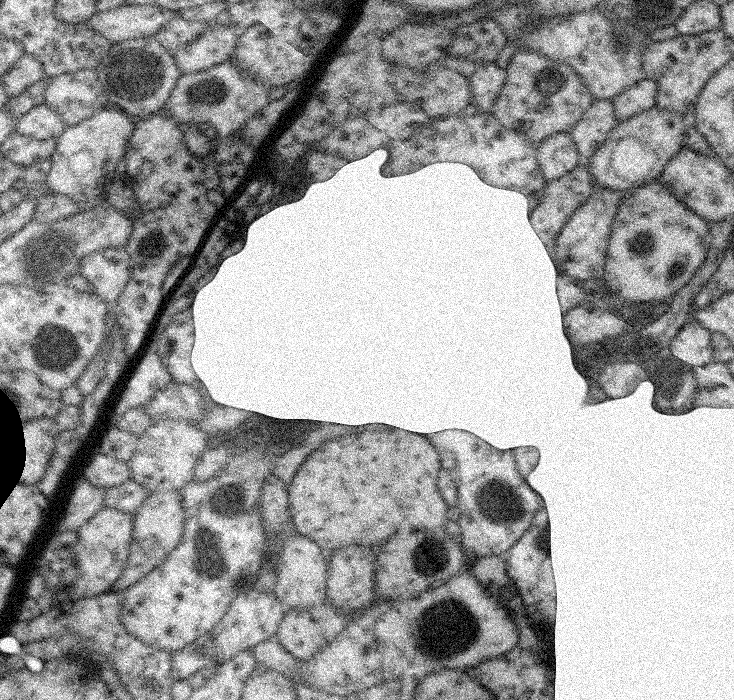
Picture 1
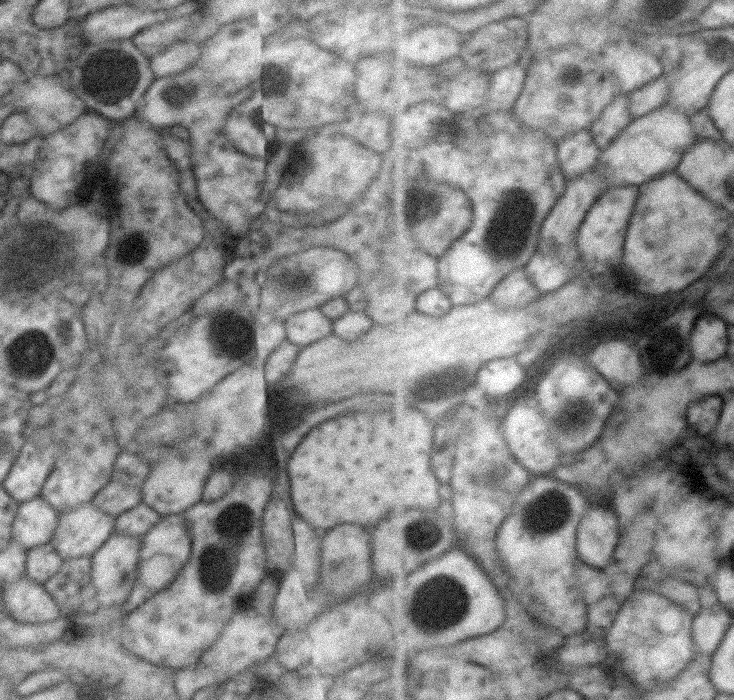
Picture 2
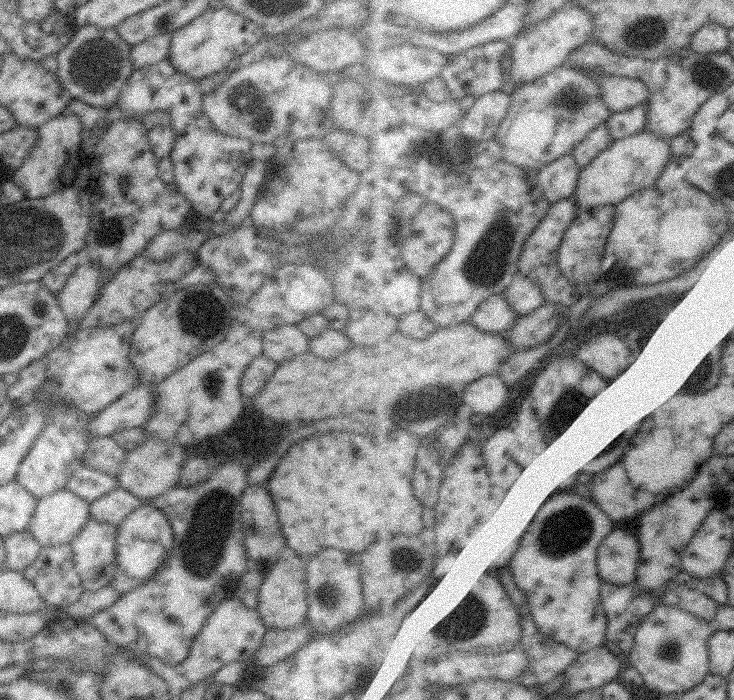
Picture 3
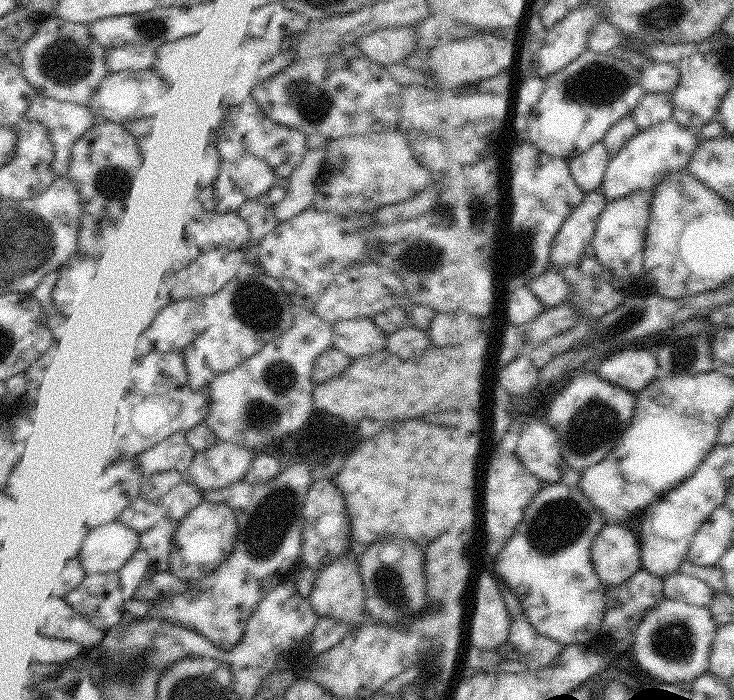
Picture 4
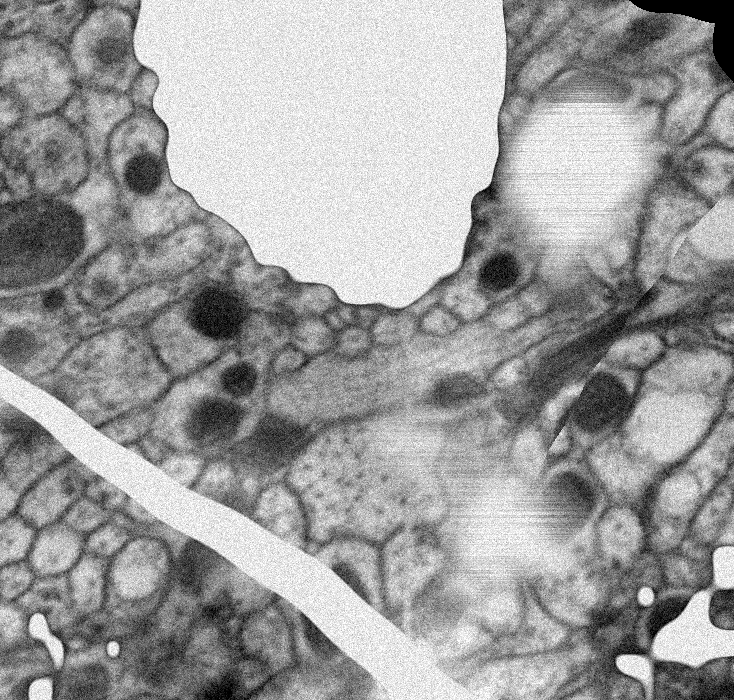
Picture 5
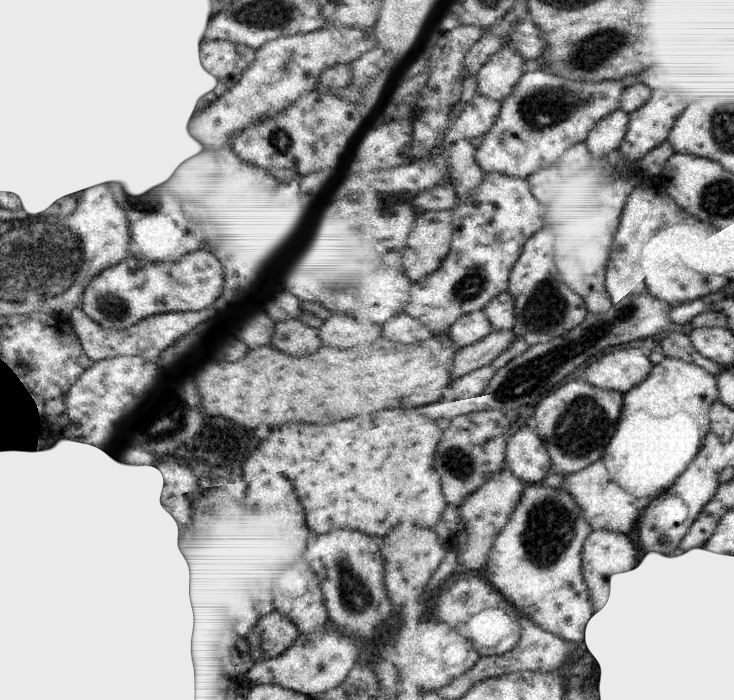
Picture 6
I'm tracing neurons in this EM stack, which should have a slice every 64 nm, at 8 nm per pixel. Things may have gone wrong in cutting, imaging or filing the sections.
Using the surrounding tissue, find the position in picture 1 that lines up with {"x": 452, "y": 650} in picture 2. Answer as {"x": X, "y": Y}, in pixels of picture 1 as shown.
{"x": 461, "y": 675}

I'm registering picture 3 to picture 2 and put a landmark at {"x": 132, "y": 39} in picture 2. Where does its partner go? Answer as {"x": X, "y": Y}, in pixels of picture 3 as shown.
{"x": 117, "y": 27}

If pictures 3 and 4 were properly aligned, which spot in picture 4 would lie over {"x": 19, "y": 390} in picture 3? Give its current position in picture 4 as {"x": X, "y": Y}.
{"x": 6, "y": 398}

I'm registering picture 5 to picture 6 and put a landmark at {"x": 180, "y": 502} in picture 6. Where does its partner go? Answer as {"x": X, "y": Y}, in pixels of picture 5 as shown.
{"x": 163, "y": 554}

